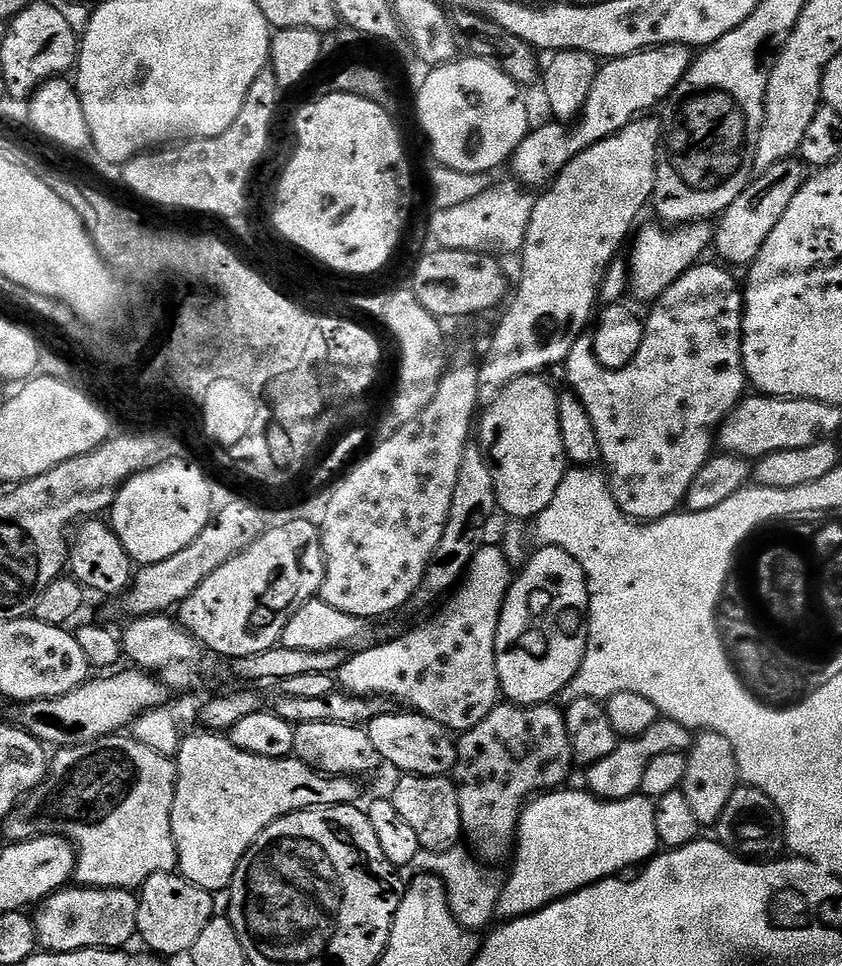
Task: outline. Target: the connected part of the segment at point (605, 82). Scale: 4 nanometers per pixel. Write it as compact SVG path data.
M659 44L656 48L644 48L641 52L607 61L597 71L594 86L586 98L586 106L571 127L564 122L551 122L541 128L533 127L527 138L517 146L510 161L510 169L516 175L515 183L532 190L536 190L539 184L551 184L578 154L610 138L631 120L641 119L651 113L648 111L655 104L663 105L678 82L682 82L693 59L693 49L687 44Z

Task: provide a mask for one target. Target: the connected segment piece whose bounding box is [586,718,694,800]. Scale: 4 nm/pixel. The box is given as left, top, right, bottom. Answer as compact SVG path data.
M658 718L654 726L646 730L646 734L621 739L611 754L606 754L606 758L602 758L600 762L594 762L586 769L587 791L594 796L599 796L601 800L625 800L635 796L640 792L646 768L650 762L654 761L654 758L660 754L675 752L686 754L692 749L693 739L693 729L682 726L676 720Z

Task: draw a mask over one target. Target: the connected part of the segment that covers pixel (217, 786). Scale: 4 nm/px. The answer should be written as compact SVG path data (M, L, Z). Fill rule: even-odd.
M199 730L193 736L185 735L180 751L174 757L176 765L176 793L172 803L172 833L176 843L176 863L179 875L194 886L213 894L231 889L238 862L250 846L278 818L305 808L333 808L339 804L356 804L360 788L351 776L326 776L295 758L275 760L246 754L228 741L227 735L211 730Z

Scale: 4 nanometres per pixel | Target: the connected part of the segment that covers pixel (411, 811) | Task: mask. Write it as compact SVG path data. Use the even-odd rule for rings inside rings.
M409 776L399 777L400 781L392 788L390 799L394 810L418 834L418 842L425 853L446 852L461 843L464 827L462 814L458 810L456 785L448 776Z

